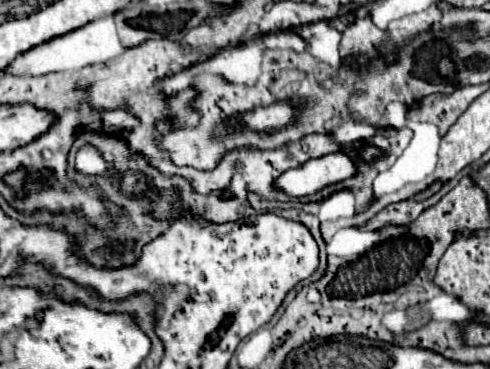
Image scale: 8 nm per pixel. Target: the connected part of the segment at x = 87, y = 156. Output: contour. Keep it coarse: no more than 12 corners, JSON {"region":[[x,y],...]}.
{"region":[[81,149],[75,169],[89,175],[111,171],[95,149]]}

